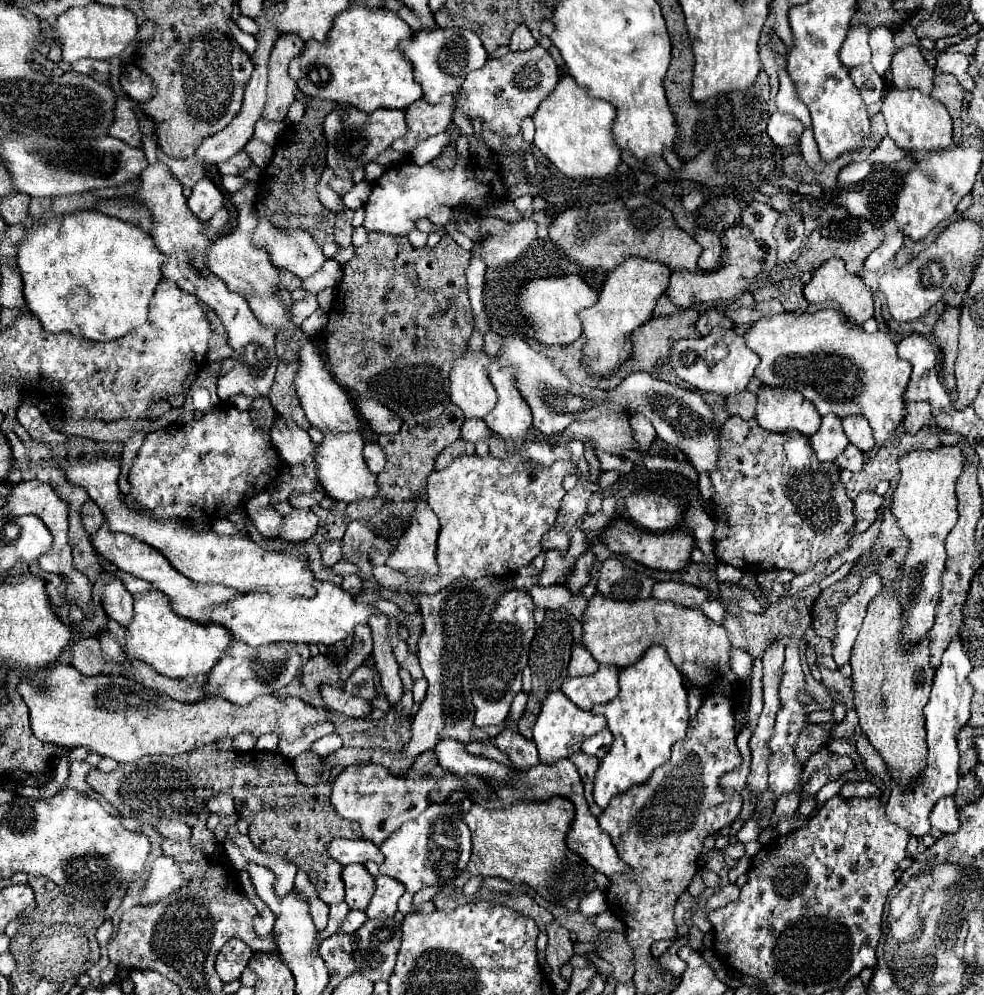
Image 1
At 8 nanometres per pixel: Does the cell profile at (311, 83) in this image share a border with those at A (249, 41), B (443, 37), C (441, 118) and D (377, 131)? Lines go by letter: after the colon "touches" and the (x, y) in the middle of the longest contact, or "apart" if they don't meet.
A: apart
B: touches (411, 63)
C: touches (412, 102)
D: touches (372, 111)

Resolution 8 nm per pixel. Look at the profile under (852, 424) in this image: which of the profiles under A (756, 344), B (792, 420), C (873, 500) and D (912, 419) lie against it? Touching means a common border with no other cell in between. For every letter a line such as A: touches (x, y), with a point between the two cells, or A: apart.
A: touches (868, 422)
B: apart
C: apart
D: apart

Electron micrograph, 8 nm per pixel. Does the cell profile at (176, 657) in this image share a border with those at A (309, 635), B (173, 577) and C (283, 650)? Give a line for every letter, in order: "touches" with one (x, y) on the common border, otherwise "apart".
A: touches (225, 628)
B: touches (176, 613)
C: touches (225, 651)

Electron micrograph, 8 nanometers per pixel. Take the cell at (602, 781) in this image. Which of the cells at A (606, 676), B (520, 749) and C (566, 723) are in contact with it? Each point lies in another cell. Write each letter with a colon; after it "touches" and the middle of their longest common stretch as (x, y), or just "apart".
A: touches (615, 696)
B: apart
C: touches (601, 715)

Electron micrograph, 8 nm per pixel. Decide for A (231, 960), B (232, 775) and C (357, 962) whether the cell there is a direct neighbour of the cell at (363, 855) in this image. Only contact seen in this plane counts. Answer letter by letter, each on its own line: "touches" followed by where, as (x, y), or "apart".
A: apart
B: touches (340, 837)
C: apart

